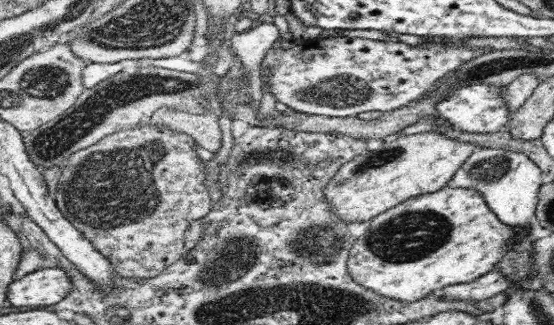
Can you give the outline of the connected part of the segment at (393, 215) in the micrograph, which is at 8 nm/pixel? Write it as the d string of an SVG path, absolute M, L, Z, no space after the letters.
M445 186L437 190L437 192L421 194L421 196L409 198L409 200L405 200L405 202L401 202L401 204L397 204L397 206L393 206L393 208L374 216L371 219L369 230L367 230L364 235L361 235L358 240L355 241L355 244L353 244L353 248L350 249L349 260L347 260L347 270L349 271L351 278L357 284L376 292L381 295L381 297L411 303L426 298L434 292L439 293L445 286L471 282L472 280L475 280L475 278L487 274L495 268L495 264L505 256L504 254L507 251L511 251L511 244L515 244L517 240L529 236L530 232L529 229L521 229L520 226L519 229L517 229L516 226L503 224L497 218L497 215L490 211L485 199L476 190L473 190L472 188L453 188L451 186Z

